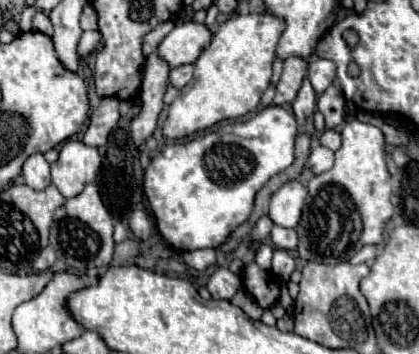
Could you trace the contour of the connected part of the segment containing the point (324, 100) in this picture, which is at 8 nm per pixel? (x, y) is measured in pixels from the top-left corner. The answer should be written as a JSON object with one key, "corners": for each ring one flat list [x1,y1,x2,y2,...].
{"corners":[[328,87,318,97,318,111,326,117,326,127,334,129,344,121,344,95,338,87]]}

